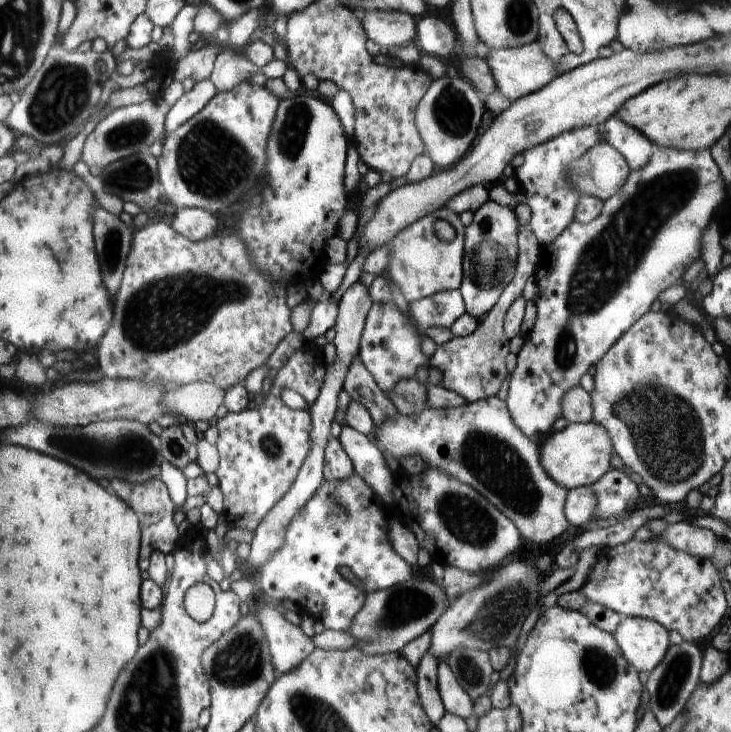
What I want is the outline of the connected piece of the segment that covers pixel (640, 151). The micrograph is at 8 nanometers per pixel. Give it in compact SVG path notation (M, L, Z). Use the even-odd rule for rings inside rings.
M609 116L603 128L605 144L613 146L625 158L631 172L643 168L653 156L653 152L657 152L657 148L653 146L653 142L649 142L649 138L645 138L645 134L625 124L619 116Z

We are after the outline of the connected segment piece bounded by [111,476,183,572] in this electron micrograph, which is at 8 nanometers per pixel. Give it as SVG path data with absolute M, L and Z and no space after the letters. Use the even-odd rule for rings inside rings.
M161 476L157 478L151 478L143 484L133 484L133 482L127 482L127 480L119 480L119 478L113 478L113 488L117 492L117 496L121 496L123 502L127 502L135 512L137 516L141 518L141 528L143 528L143 538L141 538L141 570L147 572L149 566L151 566L151 554L155 550L161 550L165 556L167 554L173 554L179 544L183 542L183 536L179 536L179 530L177 530L177 524L173 520L173 516L177 514L177 506L173 504L171 500L171 494L165 486L165 482L161 480Z

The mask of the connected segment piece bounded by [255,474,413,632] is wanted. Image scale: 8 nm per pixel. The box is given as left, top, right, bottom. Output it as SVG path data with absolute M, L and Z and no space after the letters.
M359 474L347 480L325 482L307 504L309 506L305 506L289 524L285 546L255 574L255 586L263 590L265 598L277 602L285 600L313 622L321 622L327 630L349 632L369 596L413 580L413 570L391 544L389 532L393 510L387 508L381 496Z

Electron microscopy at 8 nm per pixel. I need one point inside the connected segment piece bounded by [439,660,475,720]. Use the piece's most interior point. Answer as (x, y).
(457, 702)

